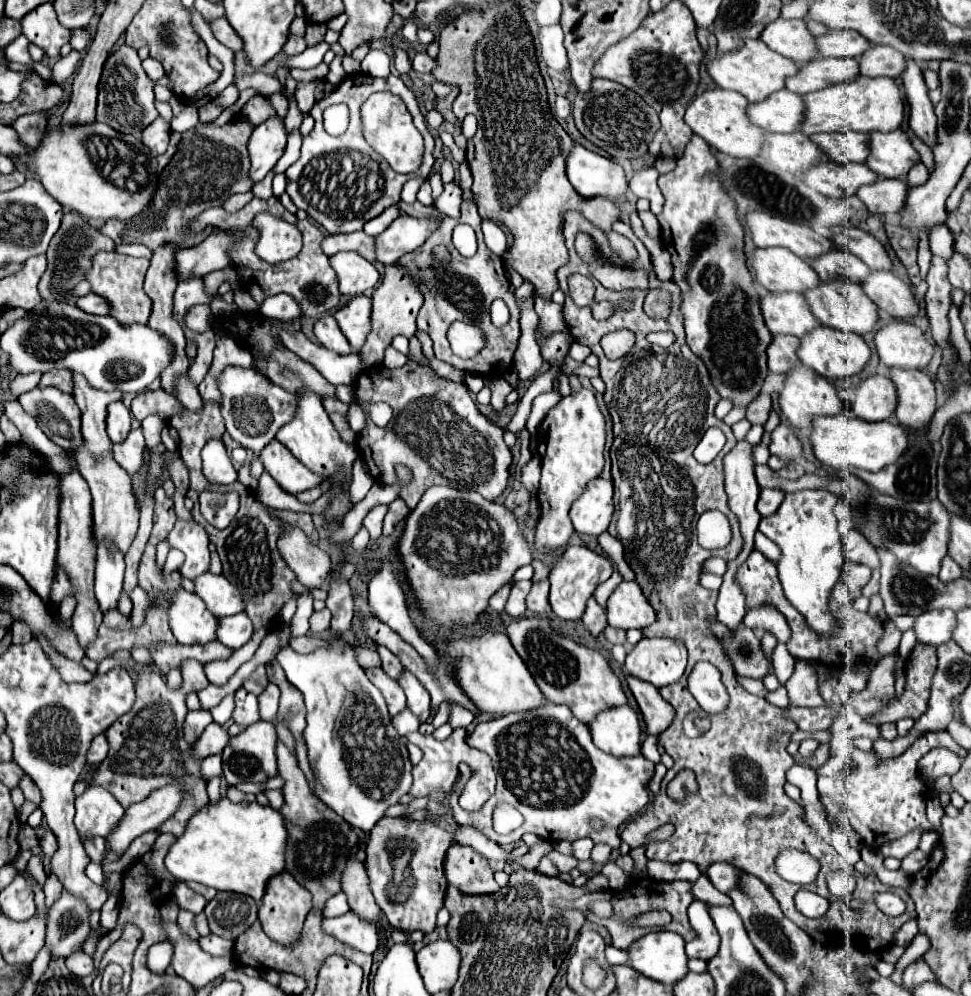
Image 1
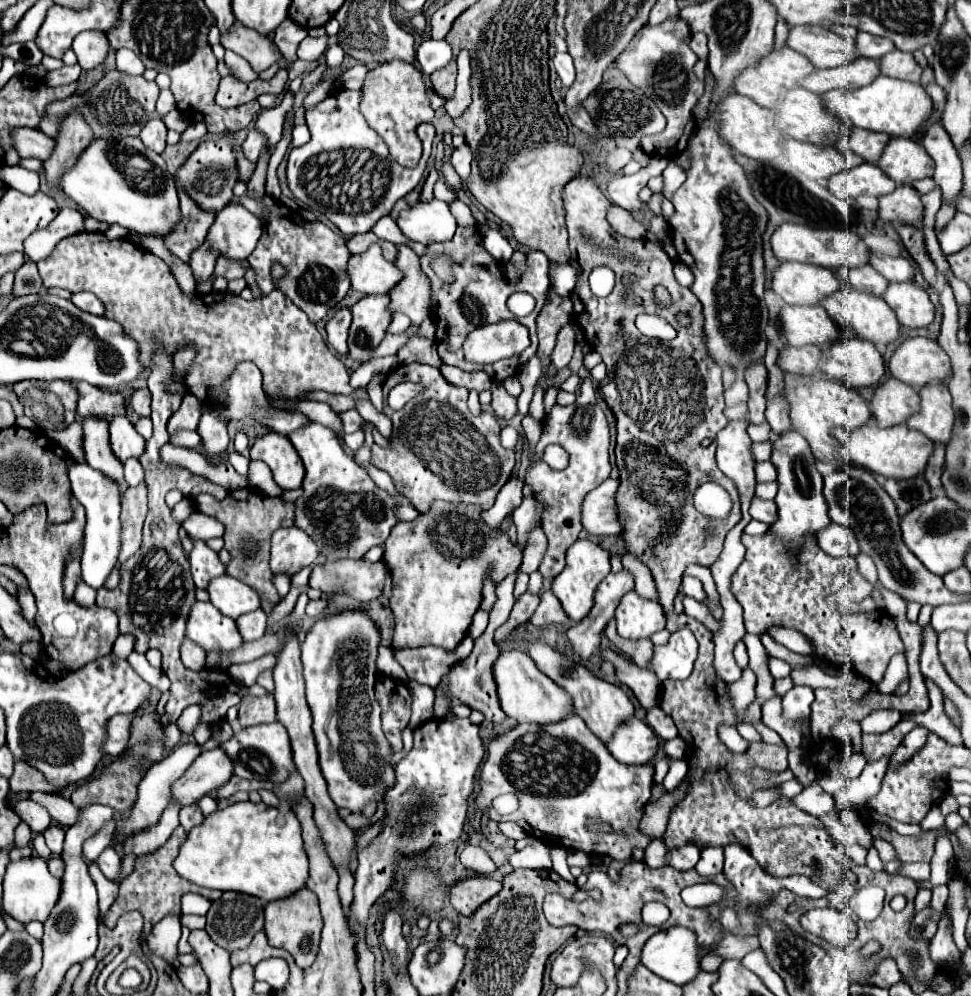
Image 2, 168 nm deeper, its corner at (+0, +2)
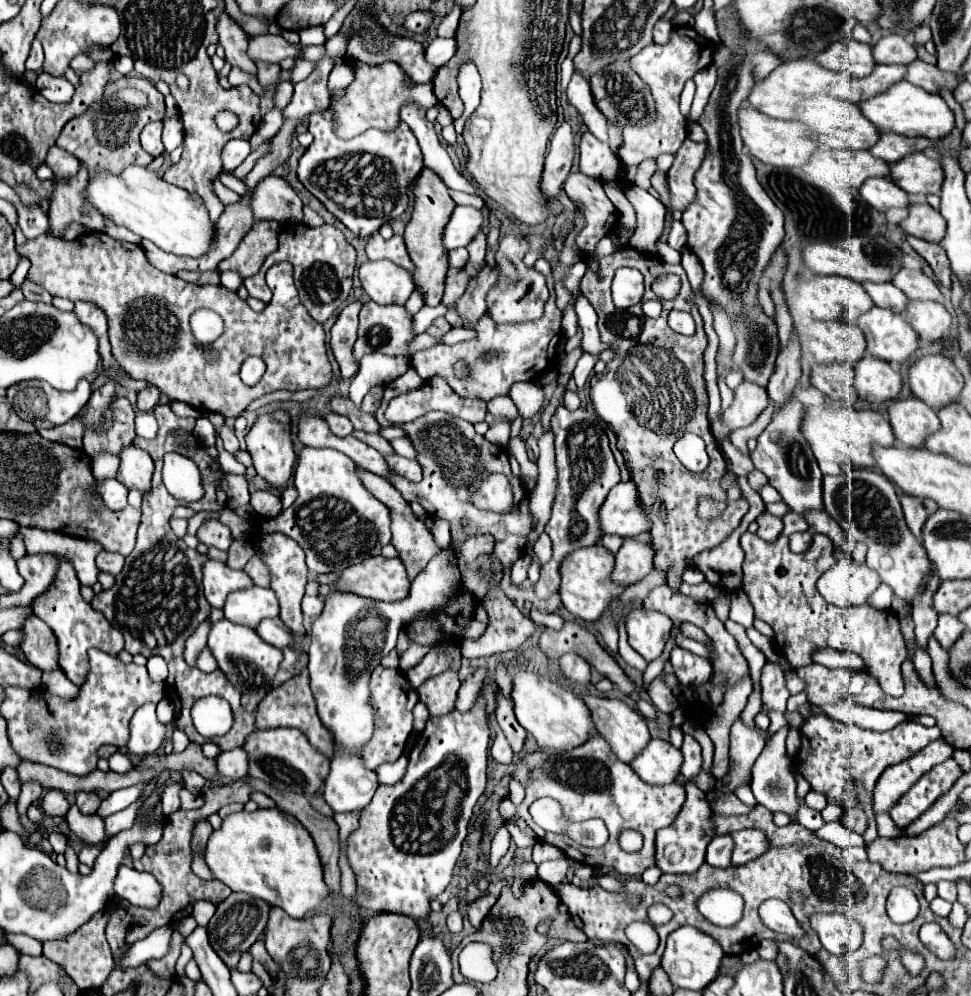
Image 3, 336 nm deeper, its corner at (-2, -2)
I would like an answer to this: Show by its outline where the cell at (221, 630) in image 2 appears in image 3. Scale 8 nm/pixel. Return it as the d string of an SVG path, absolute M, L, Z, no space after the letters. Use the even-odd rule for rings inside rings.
M220 619L210 625L208 649L212 651L214 659L218 661L218 667L224 671L230 683L242 693L250 693L250 703L246 711L254 711L256 703L272 689L272 679L282 661L282 651L260 641L254 629L248 629L244 625L234 625L228 619Z

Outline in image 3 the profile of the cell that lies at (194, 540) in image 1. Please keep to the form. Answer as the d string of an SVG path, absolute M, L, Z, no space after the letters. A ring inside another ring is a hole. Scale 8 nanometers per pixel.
M212 557L206 559L202 573L204 573L204 579L202 579L204 595L208 603L218 609L224 607L224 599L228 597L228 593L252 587L252 579L244 571L230 569L226 563Z

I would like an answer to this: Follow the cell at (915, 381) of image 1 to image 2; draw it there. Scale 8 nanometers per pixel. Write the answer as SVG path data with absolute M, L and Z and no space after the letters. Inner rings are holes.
M930 383L920 389L922 411L912 415L906 425L914 431L924 433L928 439L946 445L952 435L954 425L954 409L952 397L944 383Z

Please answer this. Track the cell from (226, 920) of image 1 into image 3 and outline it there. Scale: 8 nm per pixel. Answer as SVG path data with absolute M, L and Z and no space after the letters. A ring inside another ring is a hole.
M232 893L228 899L224 899L224 903L220 903L216 907L216 913L210 919L210 923L208 923L210 945L214 947L214 951L220 955L220 959L230 969L236 967L236 963L240 961L242 953L248 951L250 945L264 931L266 921L268 921L268 911L270 911L268 903L264 903L262 899L254 899L250 895L244 895L244 893Z

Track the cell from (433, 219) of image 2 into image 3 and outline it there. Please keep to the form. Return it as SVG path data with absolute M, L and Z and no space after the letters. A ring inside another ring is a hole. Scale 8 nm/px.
M456 205L442 233L442 245L446 251L456 247L466 247L474 235L480 231L482 213L474 207Z

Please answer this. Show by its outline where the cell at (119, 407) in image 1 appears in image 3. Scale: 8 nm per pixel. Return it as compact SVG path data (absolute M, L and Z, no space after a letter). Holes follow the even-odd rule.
M128 445L120 451L120 469L116 479L126 487L148 491L152 471L154 471L154 463L144 449L138 449L136 445Z

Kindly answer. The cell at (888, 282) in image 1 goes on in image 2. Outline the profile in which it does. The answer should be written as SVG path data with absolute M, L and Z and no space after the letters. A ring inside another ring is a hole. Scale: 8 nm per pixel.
M890 283L884 301L894 309L900 325L910 329L926 327L934 321L934 303L928 293L914 283Z

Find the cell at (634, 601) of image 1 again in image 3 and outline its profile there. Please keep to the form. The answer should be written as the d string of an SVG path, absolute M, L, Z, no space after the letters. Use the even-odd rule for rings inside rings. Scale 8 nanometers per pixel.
M634 609L626 615L628 643L646 661L654 661L662 655L664 645L670 637L672 621L668 615L660 615L648 609Z

